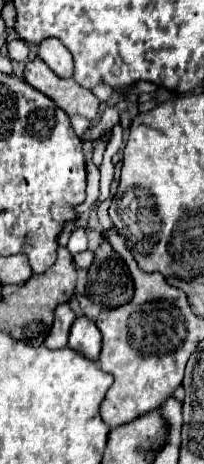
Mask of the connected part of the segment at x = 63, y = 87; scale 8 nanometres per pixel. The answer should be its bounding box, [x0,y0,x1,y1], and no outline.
[24,59,100,119]

